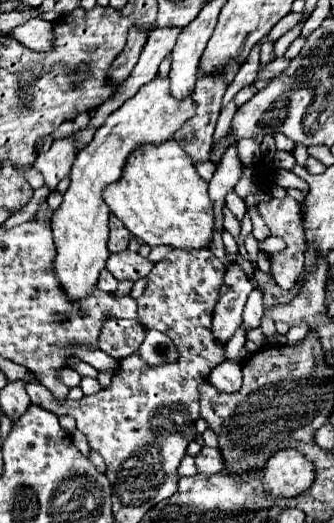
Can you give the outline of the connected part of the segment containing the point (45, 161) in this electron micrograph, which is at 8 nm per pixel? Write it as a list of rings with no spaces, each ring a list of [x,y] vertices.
[[[71,133],[69,137],[61,137],[57,139],[49,153],[43,153],[43,155],[37,155],[35,159],[35,169],[39,169],[45,177],[45,187],[49,191],[55,191],[57,183],[65,177],[69,177],[69,171],[71,171],[71,165],[73,165],[73,159],[77,155],[77,145],[75,145],[75,135],[77,133]]]

